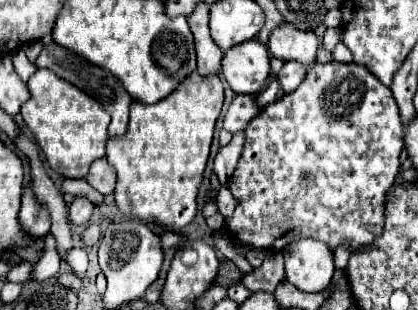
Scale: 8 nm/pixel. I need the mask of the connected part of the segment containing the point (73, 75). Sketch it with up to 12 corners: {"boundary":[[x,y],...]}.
{"boundary":[[58,44],[44,46],[36,68],[96,98],[112,116],[110,136],[128,126],[122,82]]}

